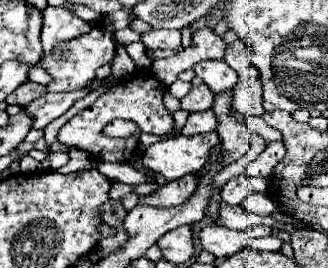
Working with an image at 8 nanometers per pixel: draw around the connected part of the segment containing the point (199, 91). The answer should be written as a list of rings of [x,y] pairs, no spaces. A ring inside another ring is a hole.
[[[201,84],[191,88],[191,92],[181,100],[181,108],[189,112],[201,112],[201,110],[209,110],[213,106],[213,100],[215,96],[211,94],[211,88],[207,84]]]

